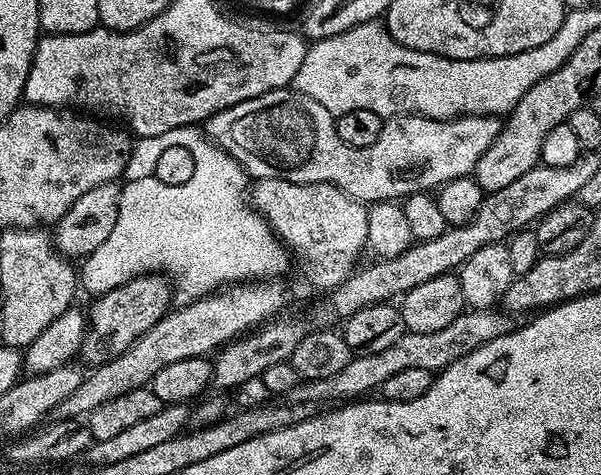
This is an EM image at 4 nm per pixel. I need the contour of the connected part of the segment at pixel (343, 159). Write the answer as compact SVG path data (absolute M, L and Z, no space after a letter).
M287 86L275 89L271 93L259 93L259 97L239 101L239 105L231 105L227 109L215 113L210 119L205 120L203 130L209 134L208 142L210 144L220 147L222 151L229 154L245 170L246 176L252 177L254 180L282 179L292 183L330 183L342 190L344 194L350 195L351 198L366 205L372 205L386 201L401 201L418 193L429 193L440 188L442 183L452 179L458 179L464 175L472 176L479 157L483 157L483 153L487 153L487 149L491 149L495 137L501 131L501 124L502 120L495 115L459 115L455 119L432 119L426 115L391 115L385 119L383 129L373 144L366 147L356 147L355 145L347 145L347 141L339 138L336 122L331 118L329 111L323 109L323 105L319 105L319 101L311 101L311 97L299 93L292 86Z

